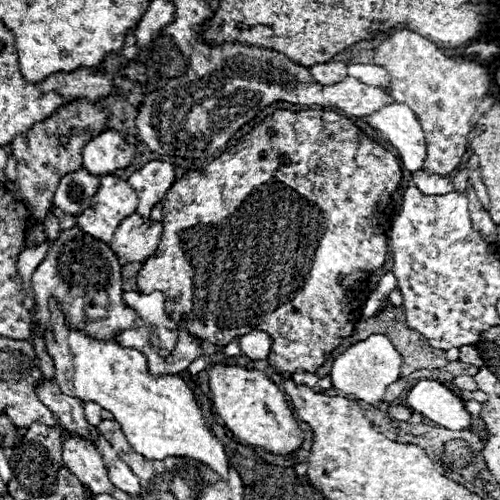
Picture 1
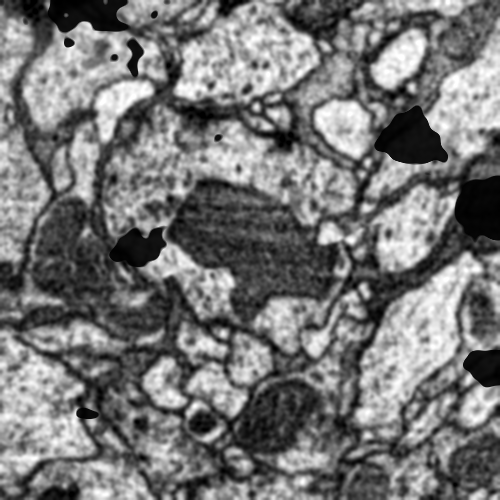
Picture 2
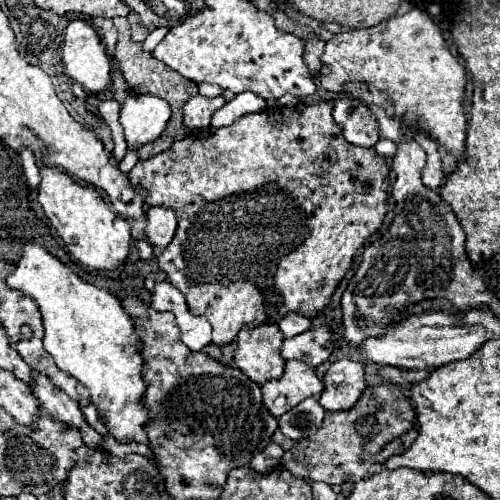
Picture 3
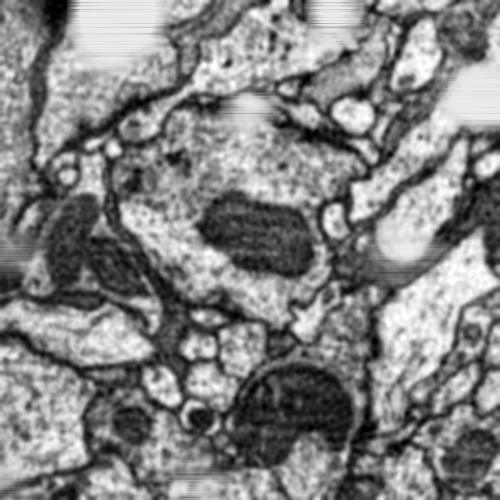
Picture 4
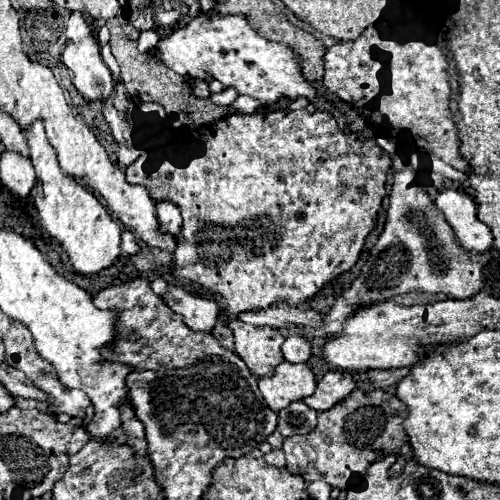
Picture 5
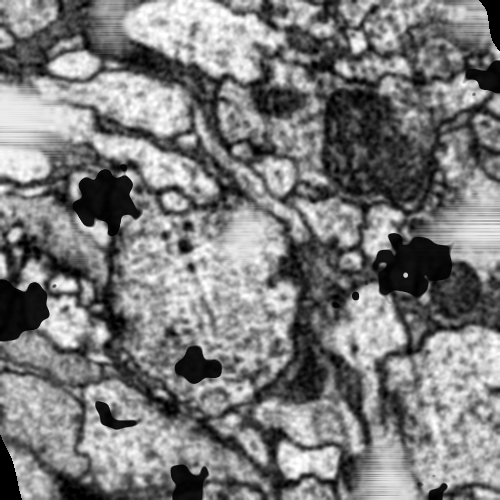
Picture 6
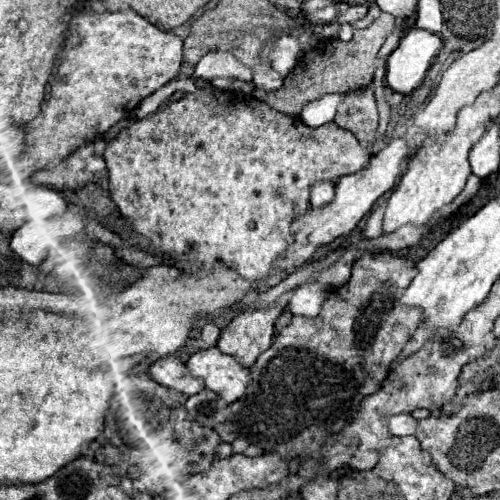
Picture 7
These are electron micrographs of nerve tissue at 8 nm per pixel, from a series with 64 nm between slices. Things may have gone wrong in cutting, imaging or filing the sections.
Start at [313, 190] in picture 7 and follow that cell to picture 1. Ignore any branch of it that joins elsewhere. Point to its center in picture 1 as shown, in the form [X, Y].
[255, 345]

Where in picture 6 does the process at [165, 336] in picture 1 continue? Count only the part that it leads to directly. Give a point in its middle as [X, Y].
[373, 143]

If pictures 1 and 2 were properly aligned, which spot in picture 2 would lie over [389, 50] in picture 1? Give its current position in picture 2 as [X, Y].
[39, 109]

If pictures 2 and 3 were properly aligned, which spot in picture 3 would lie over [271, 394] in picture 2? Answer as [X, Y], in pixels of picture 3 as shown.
[240, 394]

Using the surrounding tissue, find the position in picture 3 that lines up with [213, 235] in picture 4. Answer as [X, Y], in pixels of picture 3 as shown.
[286, 235]

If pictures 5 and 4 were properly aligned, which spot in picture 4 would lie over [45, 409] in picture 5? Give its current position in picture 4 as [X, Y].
[450, 401]

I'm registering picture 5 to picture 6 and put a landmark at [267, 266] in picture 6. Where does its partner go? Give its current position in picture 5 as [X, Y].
[263, 272]

